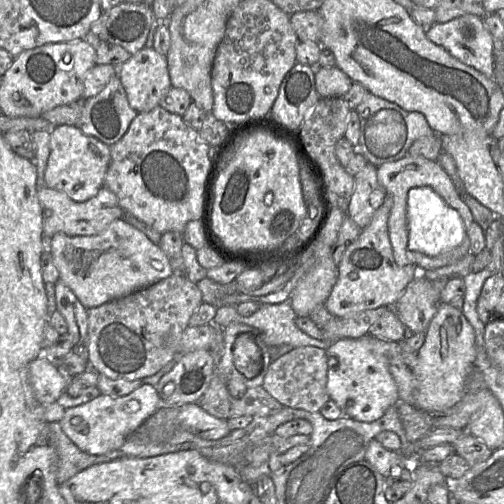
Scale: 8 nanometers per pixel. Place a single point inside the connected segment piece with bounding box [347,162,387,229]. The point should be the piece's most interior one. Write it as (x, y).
(368, 195)

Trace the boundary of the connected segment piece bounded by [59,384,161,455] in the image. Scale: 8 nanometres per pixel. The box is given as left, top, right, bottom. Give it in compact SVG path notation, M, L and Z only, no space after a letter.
M143 384L128 395L119 398L100 394L87 403L67 408L59 424L80 450L91 455L103 455L119 449L124 441L159 408L161 408L161 399L155 387Z

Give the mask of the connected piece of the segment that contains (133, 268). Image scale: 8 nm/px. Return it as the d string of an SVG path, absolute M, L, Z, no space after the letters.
M123 219L112 221L97 235L68 236L58 232L52 236L51 248L59 280L73 291L86 309L128 296L173 275L169 260L159 245L153 244L141 231Z

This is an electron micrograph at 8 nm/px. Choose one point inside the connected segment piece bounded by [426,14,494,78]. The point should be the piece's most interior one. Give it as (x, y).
(466, 38)

